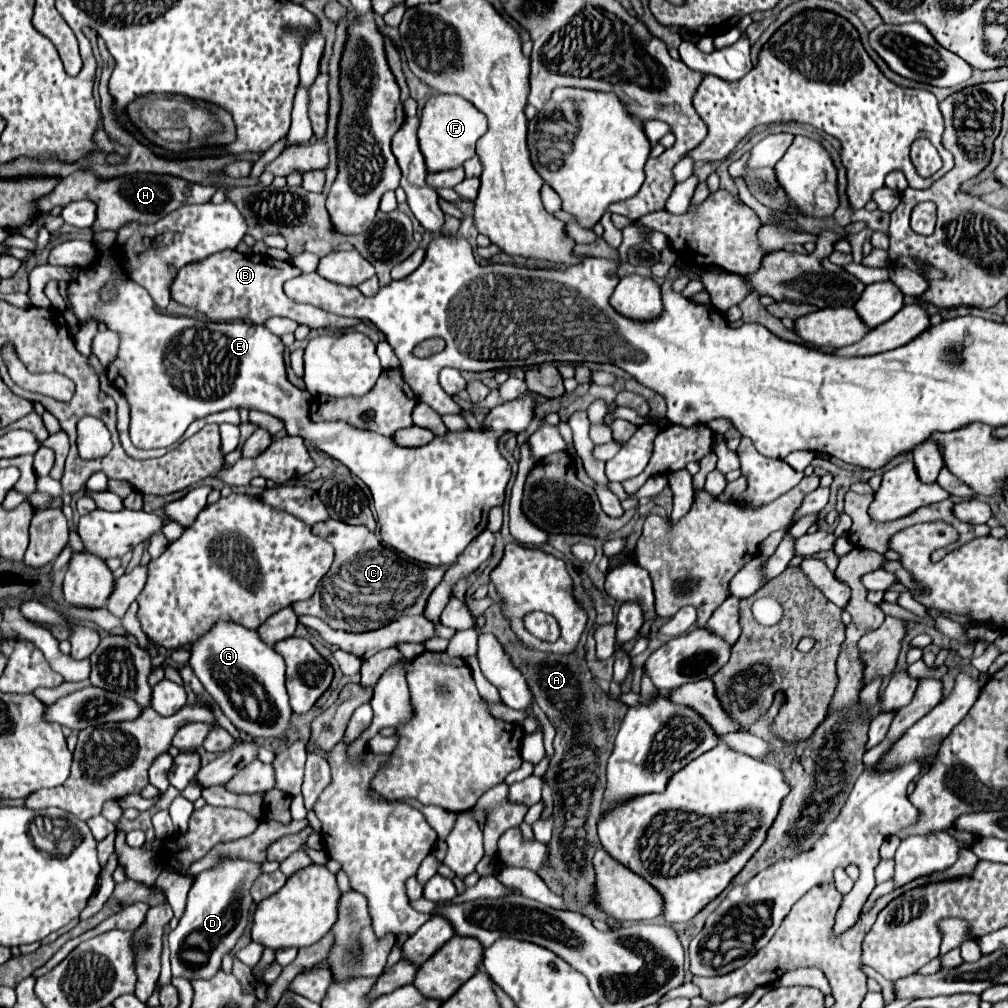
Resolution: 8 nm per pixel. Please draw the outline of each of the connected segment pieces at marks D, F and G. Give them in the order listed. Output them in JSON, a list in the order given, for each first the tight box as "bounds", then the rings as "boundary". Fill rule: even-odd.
[{"bounds":[169,860,261,980],"boundary":[[[223,860],[217,868],[205,870],[195,876],[195,882],[187,896],[187,908],[175,930],[169,932],[171,970],[175,978],[197,980],[213,978],[221,970],[225,954],[233,948],[247,924],[247,912],[251,906],[249,888],[261,874],[259,864],[245,860]]]},{"bounds":[419,94,487,172],"boundary":[[[433,94],[429,102],[423,108],[421,114],[421,126],[419,126],[419,146],[425,156],[425,164],[429,172],[441,172],[463,166],[465,160],[475,156],[475,142],[487,132],[487,118],[483,112],[479,112],[469,100],[463,100],[461,96],[449,96],[449,94]]]},{"bounds":[191,620,289,738],"boundary":[[[219,620],[209,632],[205,632],[197,642],[191,644],[191,660],[195,676],[201,680],[205,690],[221,706],[223,714],[233,726],[243,730],[253,738],[281,738],[289,728],[289,698],[285,690],[285,662],[267,646],[257,630],[245,628],[233,620]],[[251,694],[259,700],[259,716],[249,718],[245,708],[245,696]]]}]

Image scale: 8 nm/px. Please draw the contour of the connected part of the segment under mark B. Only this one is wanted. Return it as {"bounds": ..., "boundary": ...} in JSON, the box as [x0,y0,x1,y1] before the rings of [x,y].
{"bounds":[173,250,361,328],"boundary":[[[223,250],[207,256],[201,262],[191,262],[183,266],[175,278],[173,298],[183,306],[203,312],[211,322],[243,320],[251,324],[263,324],[271,316],[285,316],[295,320],[297,324],[307,324],[311,328],[349,328],[361,322],[357,318],[329,314],[309,304],[297,306],[297,302],[289,300],[283,292],[283,282],[299,274],[301,270],[297,270],[289,262],[273,260],[263,254],[241,254],[237,250]]]}

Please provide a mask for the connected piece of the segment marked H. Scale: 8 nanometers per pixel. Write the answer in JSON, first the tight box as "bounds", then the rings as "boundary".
{"bounds":[37,168,215,232],"boundary":[[[79,168],[71,176],[63,178],[57,188],[37,204],[39,212],[47,212],[53,206],[67,206],[71,200],[91,200],[97,204],[97,218],[91,226],[93,232],[101,230],[119,230],[129,222],[137,224],[155,224],[179,206],[185,204],[205,204],[215,194],[215,186],[195,184],[171,174],[153,174],[153,172],[135,172],[117,178],[103,180],[89,168]]]}

